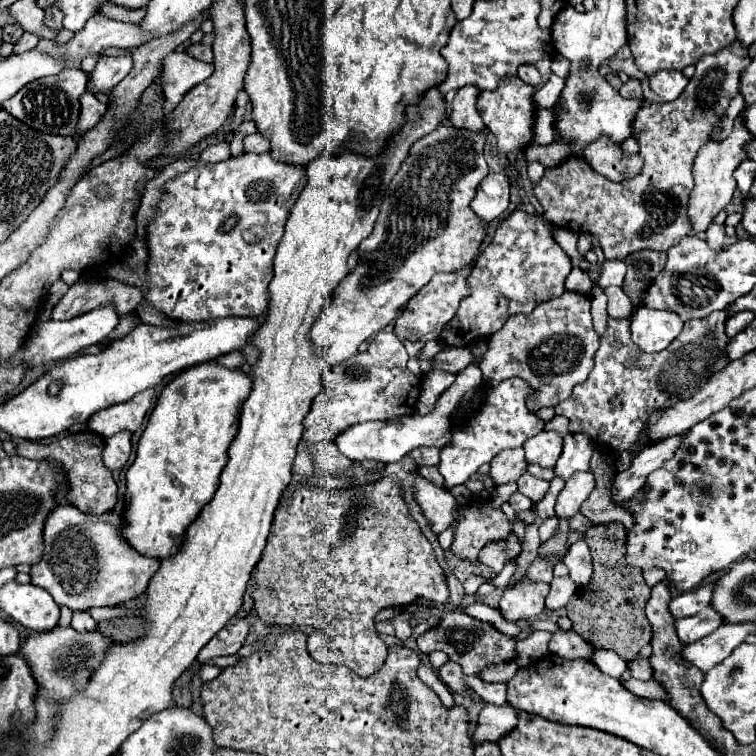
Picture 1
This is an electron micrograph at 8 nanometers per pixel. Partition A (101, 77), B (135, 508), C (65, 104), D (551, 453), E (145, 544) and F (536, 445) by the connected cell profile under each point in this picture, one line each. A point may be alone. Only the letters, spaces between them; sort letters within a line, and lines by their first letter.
A
B E
C
D F

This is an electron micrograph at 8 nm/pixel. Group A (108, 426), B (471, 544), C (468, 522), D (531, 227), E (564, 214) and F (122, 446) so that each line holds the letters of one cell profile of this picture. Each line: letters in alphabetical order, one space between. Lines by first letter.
A
B C
D
E
F

